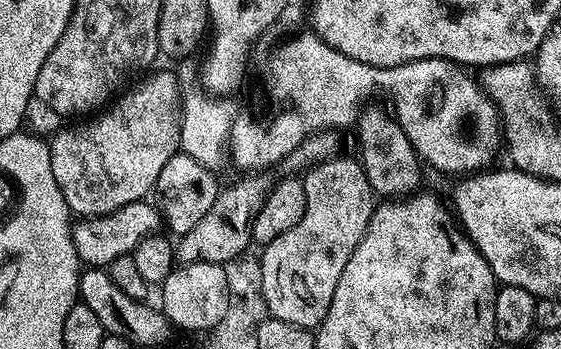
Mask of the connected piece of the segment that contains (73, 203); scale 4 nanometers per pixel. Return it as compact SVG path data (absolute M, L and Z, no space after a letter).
M156 71L130 86L99 117L74 122L74 127L62 126L48 140L51 173L55 173L55 181L74 216L81 215L77 217L85 221L100 219L123 209L123 205L142 202L148 196L145 194L156 188L163 165L178 154L183 90L171 72Z

